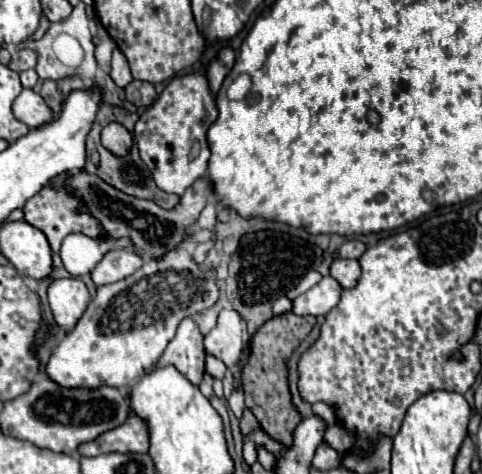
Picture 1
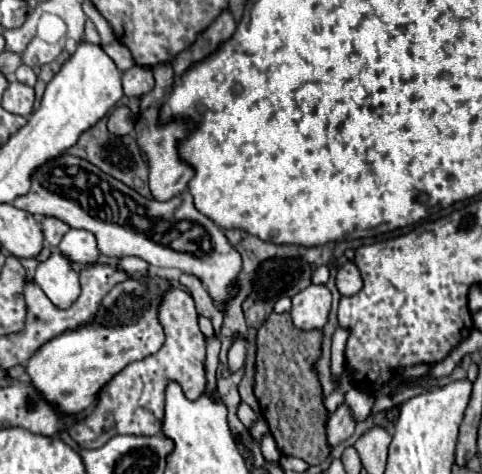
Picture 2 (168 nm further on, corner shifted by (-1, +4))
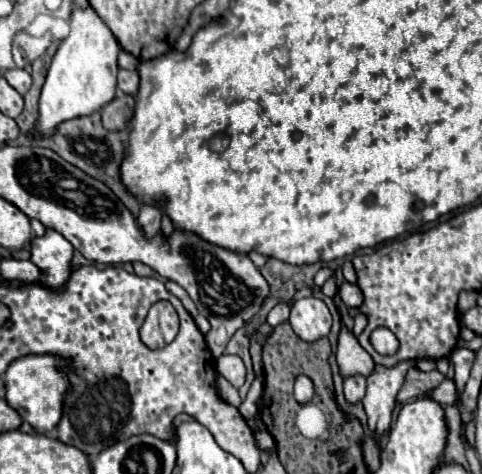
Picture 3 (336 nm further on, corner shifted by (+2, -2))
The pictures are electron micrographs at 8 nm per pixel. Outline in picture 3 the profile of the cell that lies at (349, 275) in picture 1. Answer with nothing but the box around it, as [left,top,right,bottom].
[338,282,364,308]

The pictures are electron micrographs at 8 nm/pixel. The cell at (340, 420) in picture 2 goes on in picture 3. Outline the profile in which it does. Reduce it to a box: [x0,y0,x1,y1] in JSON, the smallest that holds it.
[344,374,366,402]

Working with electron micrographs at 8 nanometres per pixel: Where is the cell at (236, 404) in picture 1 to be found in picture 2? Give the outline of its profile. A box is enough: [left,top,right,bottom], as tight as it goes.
[237,404,259,426]

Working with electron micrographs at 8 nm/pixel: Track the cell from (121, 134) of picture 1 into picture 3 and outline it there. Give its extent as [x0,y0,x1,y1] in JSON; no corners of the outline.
[100,92,134,130]

